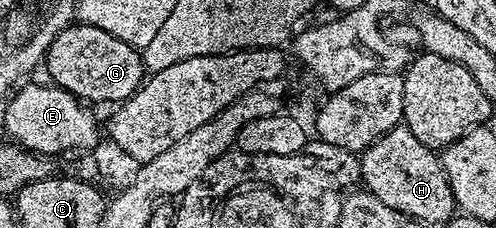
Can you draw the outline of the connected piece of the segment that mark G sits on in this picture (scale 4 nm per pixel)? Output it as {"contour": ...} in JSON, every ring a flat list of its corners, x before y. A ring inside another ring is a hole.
{"contour":[[79,21,59,31,48,46,46,67,55,86,69,91,85,104,112,103,119,105,133,95,146,78,141,52,126,41,118,41,106,29,92,27]]}

